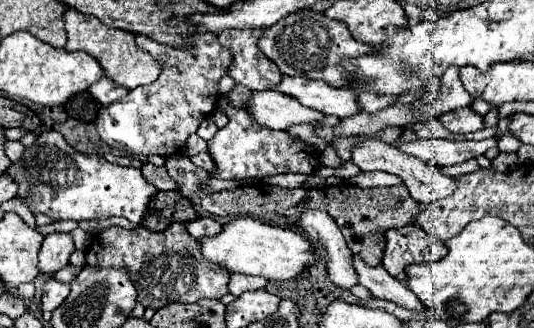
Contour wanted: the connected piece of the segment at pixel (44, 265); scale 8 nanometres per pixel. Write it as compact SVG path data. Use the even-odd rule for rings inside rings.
M49 233L39 251L39 269L41 273L53 275L61 267L69 265L69 257L75 251L73 239L69 233Z

